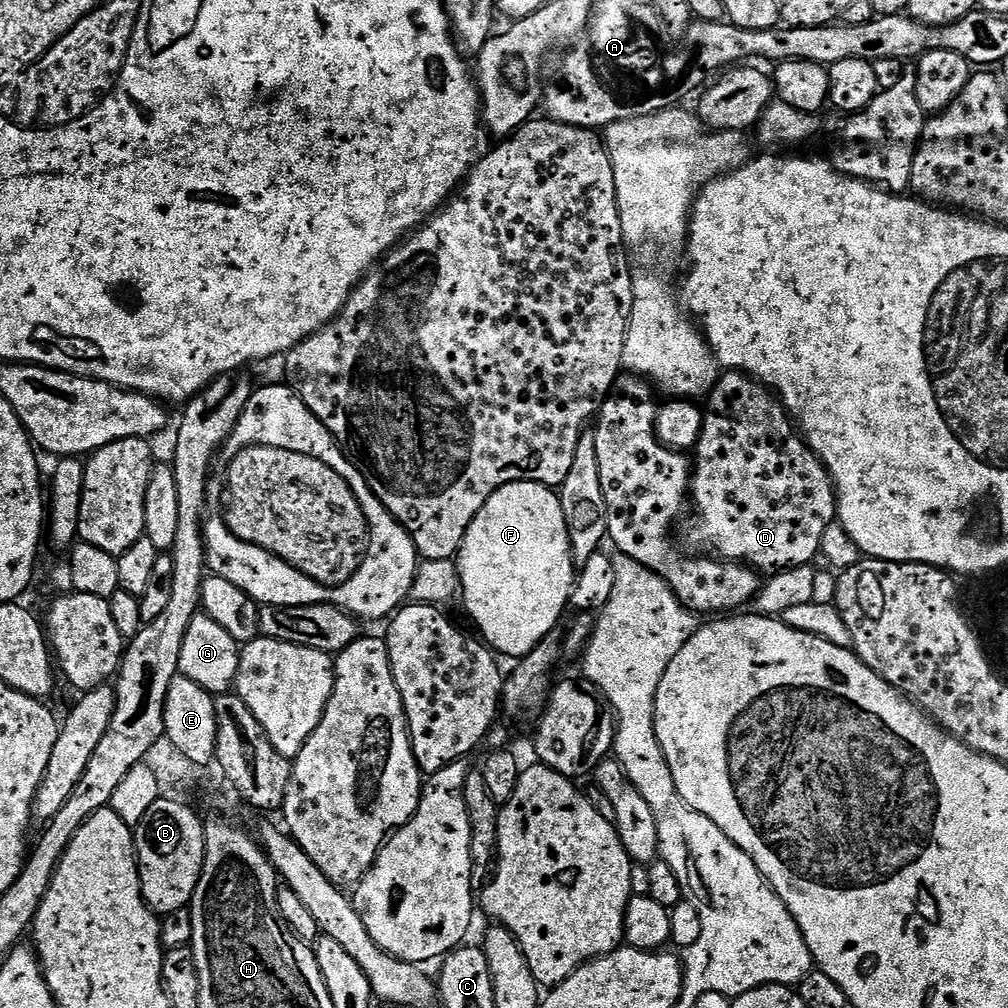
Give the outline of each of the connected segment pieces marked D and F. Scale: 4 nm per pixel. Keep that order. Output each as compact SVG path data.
M728 370L721 375L711 392L708 393L703 410L702 434L694 449L696 460L694 456L694 463L690 468L690 504L691 507L697 508L697 512L696 521L693 522L692 529L688 532L688 544L692 547L689 549L700 554L711 554L713 557L729 562L739 562L756 570L761 570L760 568L783 570L797 568L803 564L812 564L820 556L820 543L822 542L822 534L826 534L826 526L834 523L838 516L836 489L832 486L832 477L829 476L818 457L813 454L811 448L804 443L803 436L794 427L793 421L784 411L783 404L774 395L772 389L764 387L759 380L753 380L751 376L743 372Z
M519 480L499 488L482 506L482 510L478 510L474 522L470 522L466 538L462 538L462 546L454 559L460 575L464 608L481 632L479 635L483 643L493 653L501 657L529 656L542 642L542 638L557 631L559 624L556 623L565 619L564 607L569 607L577 573L574 571L562 502L559 495L546 485Z

